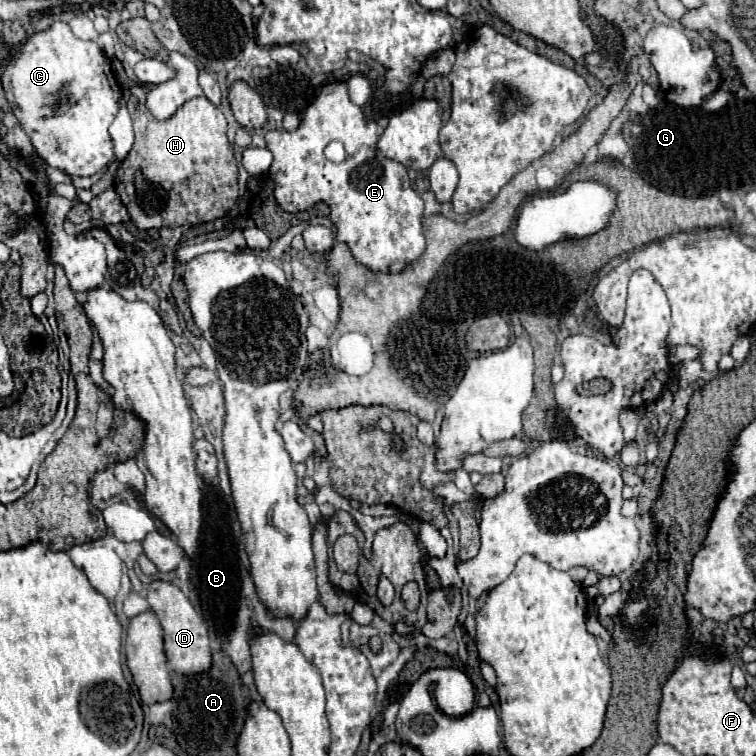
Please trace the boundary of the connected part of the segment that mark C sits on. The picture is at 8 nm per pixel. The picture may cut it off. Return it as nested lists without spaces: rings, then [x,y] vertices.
[[[66,22],[32,34],[6,66],[2,86],[14,116],[48,166],[68,176],[92,176],[114,160],[108,126],[118,114],[122,88],[96,42],[76,38]]]

